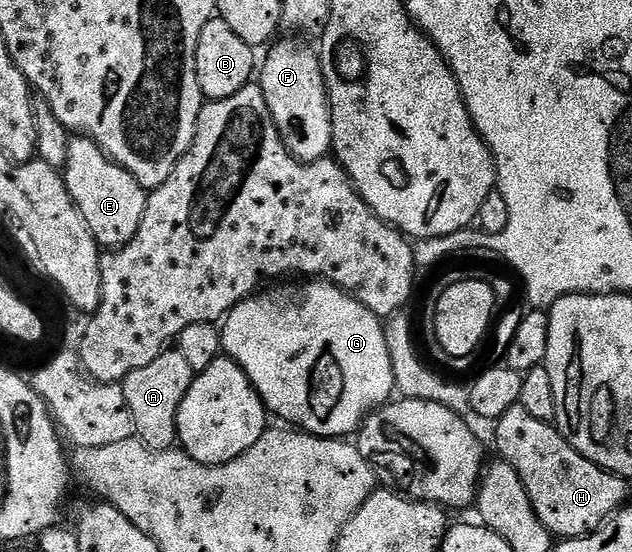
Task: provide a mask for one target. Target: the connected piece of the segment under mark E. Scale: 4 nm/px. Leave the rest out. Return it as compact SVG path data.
M83 135L70 139L63 175L79 214L83 214L102 249L116 250L135 238L135 230L139 230L139 222L143 222L143 210L149 201L147 189L118 166L95 141Z

